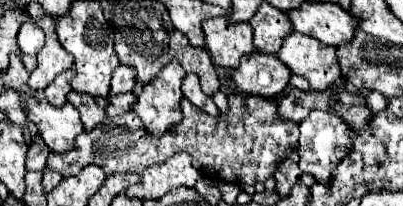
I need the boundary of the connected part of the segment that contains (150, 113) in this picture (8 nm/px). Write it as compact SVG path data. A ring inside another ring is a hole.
M177 60L169 62L157 78L143 86L137 94L135 112L141 118L147 136L161 138L173 124L177 124L183 116L181 112L181 84L185 78L185 70Z

